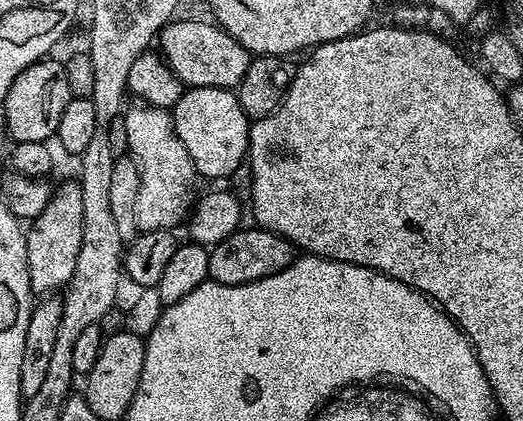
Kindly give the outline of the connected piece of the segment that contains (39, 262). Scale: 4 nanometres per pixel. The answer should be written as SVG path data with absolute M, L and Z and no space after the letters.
M71 180L52 189L51 199L45 204L44 210L30 223L26 231L27 267L31 289L36 295L51 296L62 291L73 276L77 252L81 252L81 216L85 216L81 188L78 181Z

